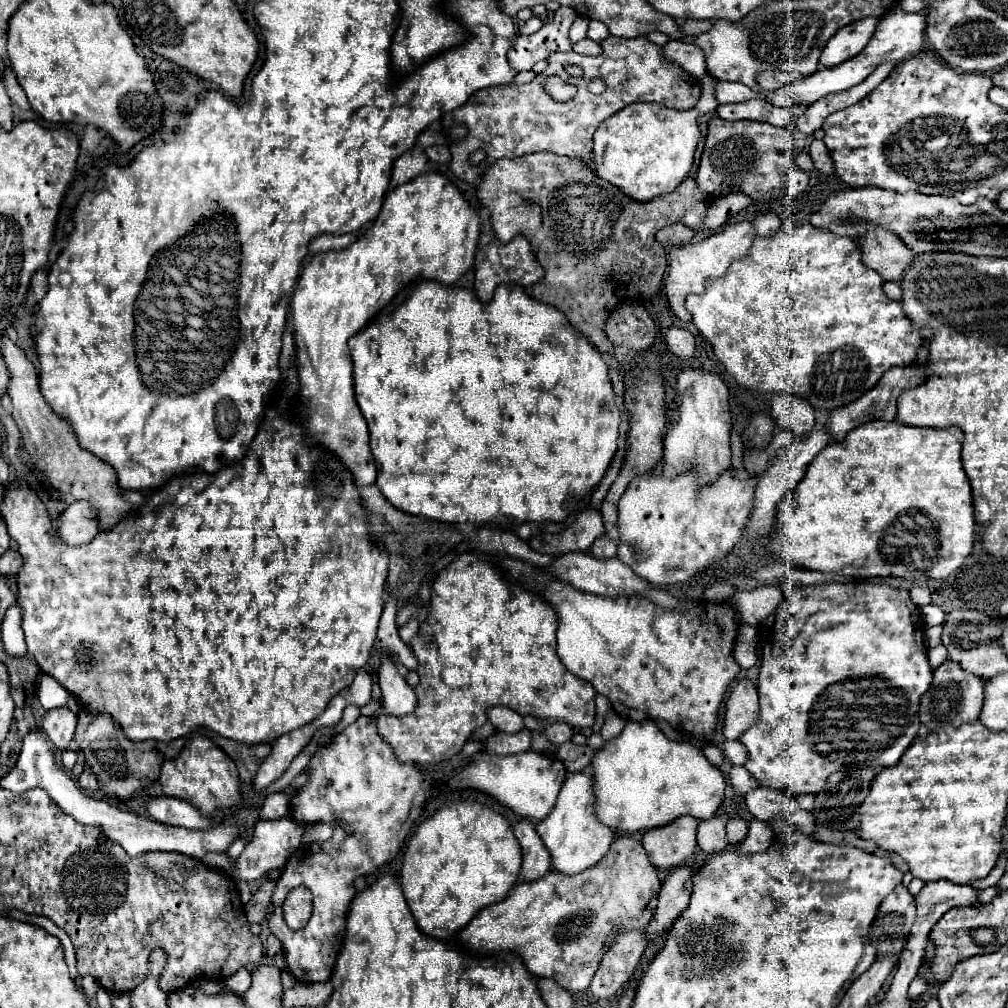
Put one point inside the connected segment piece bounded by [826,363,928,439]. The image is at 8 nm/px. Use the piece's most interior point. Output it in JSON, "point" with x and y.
{"point":[880,403]}

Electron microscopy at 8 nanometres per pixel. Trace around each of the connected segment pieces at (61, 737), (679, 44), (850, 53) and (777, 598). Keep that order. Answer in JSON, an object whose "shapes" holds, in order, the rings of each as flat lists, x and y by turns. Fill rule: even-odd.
{"shapes":[[[52,709,52,711,46,711,40,727,56,749,66,749,74,737,76,715,72,715,70,709]],[[668,41,664,45,664,55,666,59,672,59,678,63,682,69,686,69,694,77,702,77,706,73,706,59,704,51,696,47,694,43,684,43,684,41]],[[870,17,870,19,862,19,862,21,850,23,848,27,840,29,830,39,828,47,824,47,824,55,820,57,818,65,820,67,836,67,836,65,856,57,868,45,878,23,880,23,880,19]],[[774,585,758,587,752,591,740,591,728,599,728,603,736,607,740,621,748,625,762,623,778,607,780,601,782,601,782,591,780,587]]]}

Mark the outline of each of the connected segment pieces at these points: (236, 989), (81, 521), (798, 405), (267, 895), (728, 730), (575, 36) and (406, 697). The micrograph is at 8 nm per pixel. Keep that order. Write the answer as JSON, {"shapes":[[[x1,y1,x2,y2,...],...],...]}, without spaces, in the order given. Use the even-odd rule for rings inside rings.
{"shapes":[[[240,969,238,973,234,973,232,977,226,979,226,987,236,995,244,995,244,991,248,991,250,983,252,983,252,975,246,969]],[[86,501,72,503,58,519,60,539,68,545,90,543,98,535,98,531,100,527,96,519,96,509]],[[780,393,772,397,770,413,777,430,788,430,794,437,800,437,814,427,814,409,800,395]],[[264,881,260,885,260,889,254,893,252,901,244,907,250,923,262,923,264,921,268,907,270,907,270,901,272,901,272,891,274,891,274,881]],[[738,679,732,687,732,693,726,701,726,715,724,715,724,737,738,739,744,731,758,721,758,691,752,681]],[[578,17,572,27,570,27,570,41,576,43,580,39,586,37,586,31,588,31,588,19,586,17]],[[382,657,378,681,382,689,382,707,388,715,408,715,408,711,412,713,416,709,414,689,404,681,390,657]]]}

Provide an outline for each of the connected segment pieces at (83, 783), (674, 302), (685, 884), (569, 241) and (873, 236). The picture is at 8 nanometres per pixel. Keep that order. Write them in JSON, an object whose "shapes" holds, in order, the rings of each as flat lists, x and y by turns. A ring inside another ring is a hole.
{"shapes":[[[84,767,84,773,80,775,78,785,80,785,82,789,86,789,86,791,96,791,96,789,98,789,98,781,96,781,96,777,92,775,92,771,90,771,88,767]],[[742,221,742,223,726,227,720,233,714,233,708,239,702,239,698,243,688,243,688,245,670,249,670,263,668,263,668,275,666,275,664,291,666,291,672,313,680,321,686,321,686,323,692,321,692,315,684,307,686,295,704,293,704,281,710,279,710,277,722,277,728,271,728,265,734,259,740,259,740,257,748,255,748,249,750,249,754,237,756,237,756,233,754,233,752,223]],[[682,865,678,871,670,871,662,883,658,895,658,907,652,923,648,923,648,941,656,941,664,929,668,929,674,919,688,907,692,895,692,867]],[[548,151,490,163,482,175,482,183,476,187,476,197,484,207,488,207,492,231,500,243,508,243,518,233,530,239,532,251,546,271,542,283,536,283,530,295,540,303,556,305,556,309,562,311,566,319,598,347,608,363,616,363,616,355,602,325,618,305,618,299,648,299,660,287,666,257,664,247,654,239,654,233,666,225,678,223,686,215,690,215,690,223,702,225,710,203,710,197,698,189,692,177,684,179,672,193,640,203,600,179,582,159,562,157]],[[874,227,862,241,862,261,870,269,874,269,884,281,900,281,904,277,904,271,914,263,914,251,906,247,894,233,884,231,882,227]]]}

